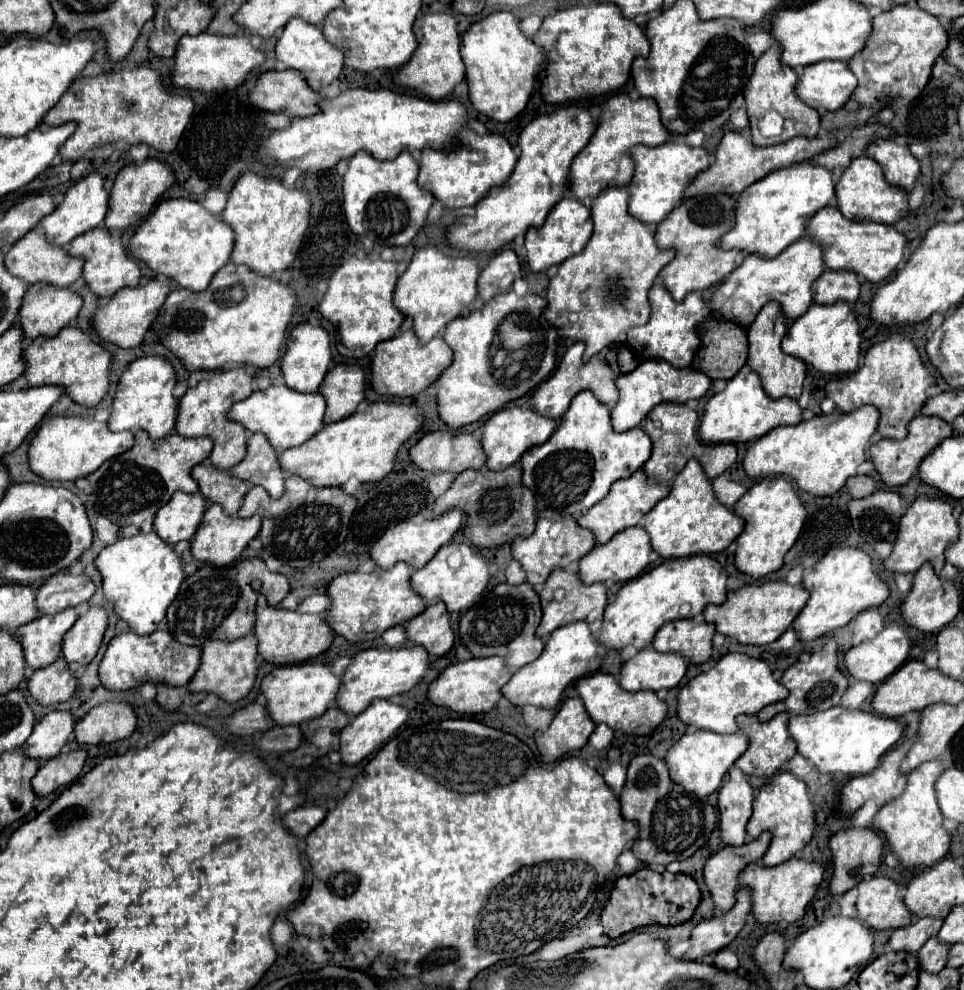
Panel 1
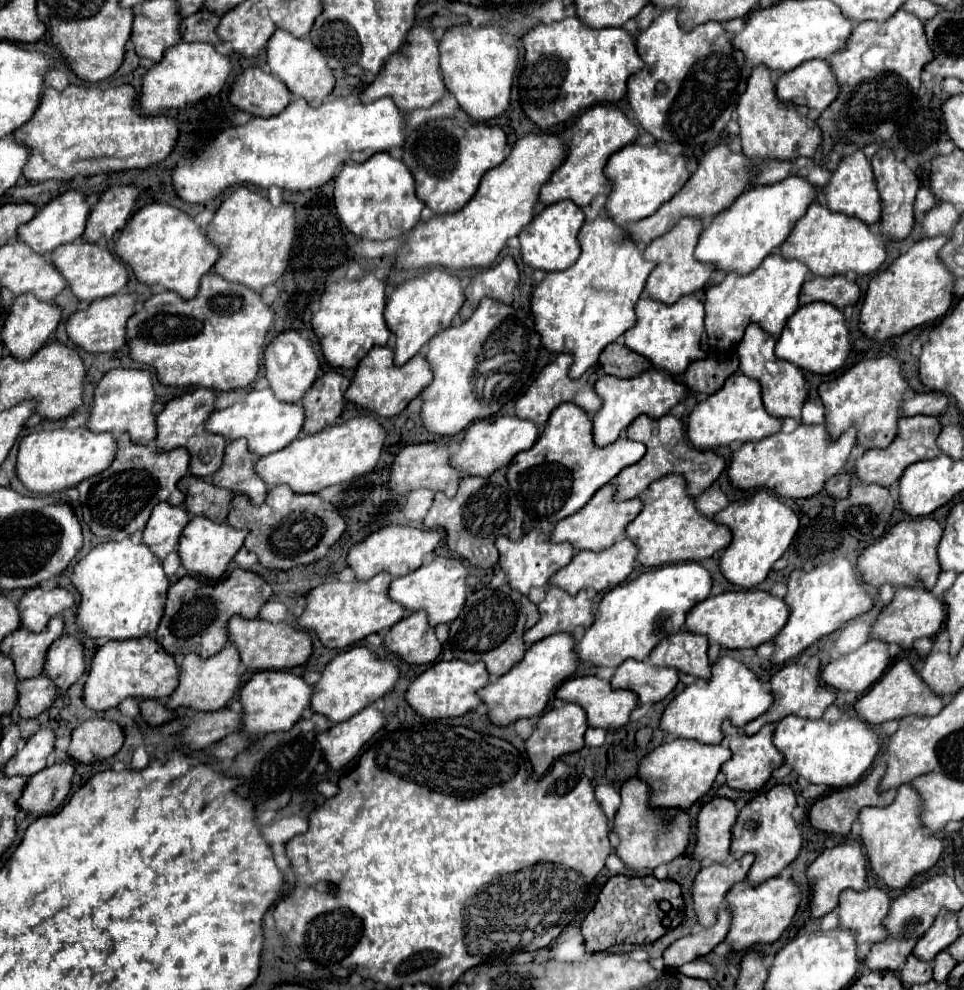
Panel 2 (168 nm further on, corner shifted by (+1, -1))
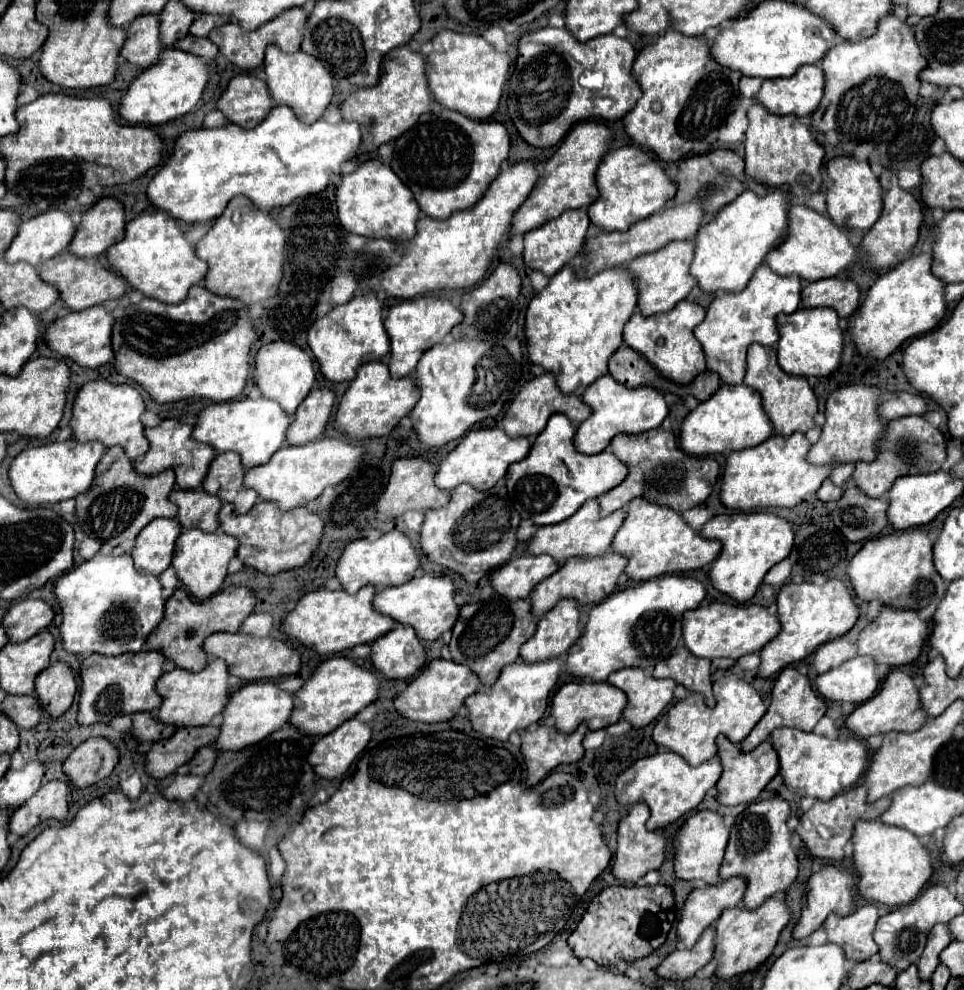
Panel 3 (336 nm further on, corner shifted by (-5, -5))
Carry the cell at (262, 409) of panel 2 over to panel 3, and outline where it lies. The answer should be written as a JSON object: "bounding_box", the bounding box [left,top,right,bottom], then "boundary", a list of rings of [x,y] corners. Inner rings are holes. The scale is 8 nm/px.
{"bounding_box":[194,399,292,469],"boundary":[[[238,399],[230,403],[216,403],[202,411],[194,427],[194,439],[210,443],[216,451],[234,451],[242,457],[246,469],[266,463],[280,447],[286,445],[286,429],[292,423],[292,417],[272,399]]]}

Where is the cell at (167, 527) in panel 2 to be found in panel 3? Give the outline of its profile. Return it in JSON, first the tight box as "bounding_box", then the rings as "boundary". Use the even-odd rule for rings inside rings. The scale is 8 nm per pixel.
{"bounding_box":[132,519,182,575],"boundary":[[[154,519],[136,537],[132,549],[134,567],[140,573],[160,575],[172,565],[176,539],[182,533],[182,525],[176,519]]]}

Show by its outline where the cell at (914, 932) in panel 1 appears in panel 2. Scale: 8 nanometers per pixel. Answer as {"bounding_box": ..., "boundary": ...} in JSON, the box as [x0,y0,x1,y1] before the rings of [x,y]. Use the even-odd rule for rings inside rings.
{"bounding_box":[864,941,916,971],"boundary":[[[882,941],[872,945],[870,953],[864,959],[864,965],[870,971],[900,971],[906,963],[906,957],[912,953],[916,941]]]}

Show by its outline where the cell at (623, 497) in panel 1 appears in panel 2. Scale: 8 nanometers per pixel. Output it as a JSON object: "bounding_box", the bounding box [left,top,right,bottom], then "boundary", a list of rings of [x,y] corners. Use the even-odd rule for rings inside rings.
{"bounding_box":[550,485,640,551],"boundary":[[[604,485],[594,493],[594,497],[574,515],[564,517],[558,521],[558,525],[552,529],[550,539],[552,543],[570,543],[574,549],[588,549],[588,551],[604,551],[608,549],[618,537],[624,535],[624,527],[640,513],[640,499],[628,499],[622,503],[612,501],[616,487]]]}

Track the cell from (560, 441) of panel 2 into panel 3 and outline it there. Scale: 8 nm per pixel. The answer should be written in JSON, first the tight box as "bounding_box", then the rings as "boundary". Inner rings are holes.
{"bounding_box":[508,415,628,525],"boundary":[[[552,415],[546,429],[536,437],[528,457],[508,469],[508,495],[522,519],[532,519],[536,525],[556,525],[574,515],[584,501],[604,495],[628,475],[626,463],[612,451],[602,451],[598,455],[578,453],[574,435],[576,427],[566,415]]]}

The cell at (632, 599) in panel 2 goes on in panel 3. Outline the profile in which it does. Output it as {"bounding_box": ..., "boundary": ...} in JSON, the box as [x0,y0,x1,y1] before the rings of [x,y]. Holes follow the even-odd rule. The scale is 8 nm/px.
{"bounding_box":[566,575,704,681],"boundary":[[[662,575],[616,591],[592,609],[584,635],[568,651],[566,671],[576,677],[606,681],[610,673],[624,667],[652,669],[680,645],[684,613],[696,609],[704,597],[704,585],[682,575]]]}

